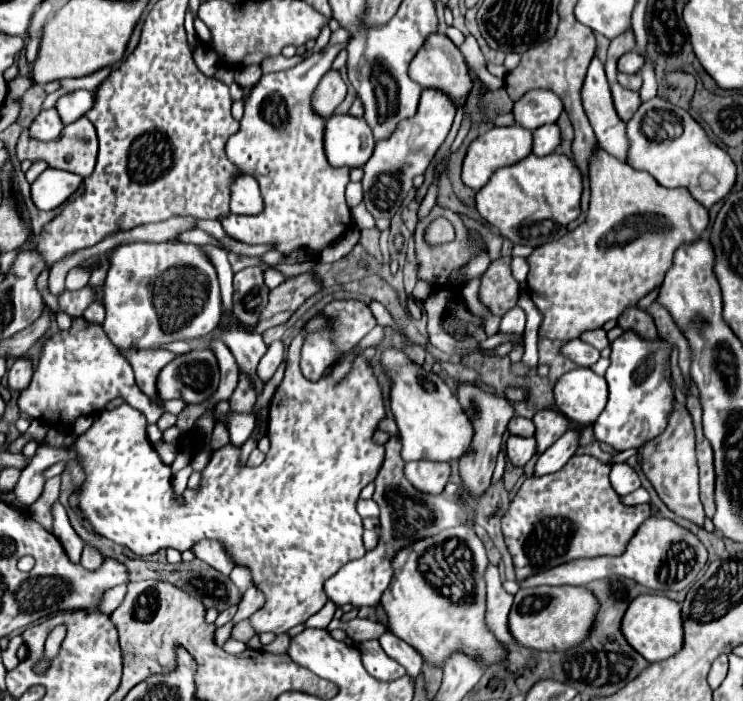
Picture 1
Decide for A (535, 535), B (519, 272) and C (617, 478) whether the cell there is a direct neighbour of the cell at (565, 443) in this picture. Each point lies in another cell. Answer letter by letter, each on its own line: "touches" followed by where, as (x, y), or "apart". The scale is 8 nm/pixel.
A: touches (556, 470)
B: apart
C: apart

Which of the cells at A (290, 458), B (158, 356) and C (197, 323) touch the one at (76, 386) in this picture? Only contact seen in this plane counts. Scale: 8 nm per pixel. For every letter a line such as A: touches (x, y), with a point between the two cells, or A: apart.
A: touches (138, 411)
B: touches (134, 377)
C: touches (109, 339)

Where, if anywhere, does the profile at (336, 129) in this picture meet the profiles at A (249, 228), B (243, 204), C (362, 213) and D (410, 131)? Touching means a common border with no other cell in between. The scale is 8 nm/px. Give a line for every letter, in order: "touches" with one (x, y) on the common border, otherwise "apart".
A: touches (325, 150)
B: apart
C: apart
D: touches (371, 154)

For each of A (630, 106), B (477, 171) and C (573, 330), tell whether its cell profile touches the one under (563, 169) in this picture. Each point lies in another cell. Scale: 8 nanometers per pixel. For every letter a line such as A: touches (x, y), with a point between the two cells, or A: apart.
A: apart
B: touches (502, 168)
C: touches (550, 241)

